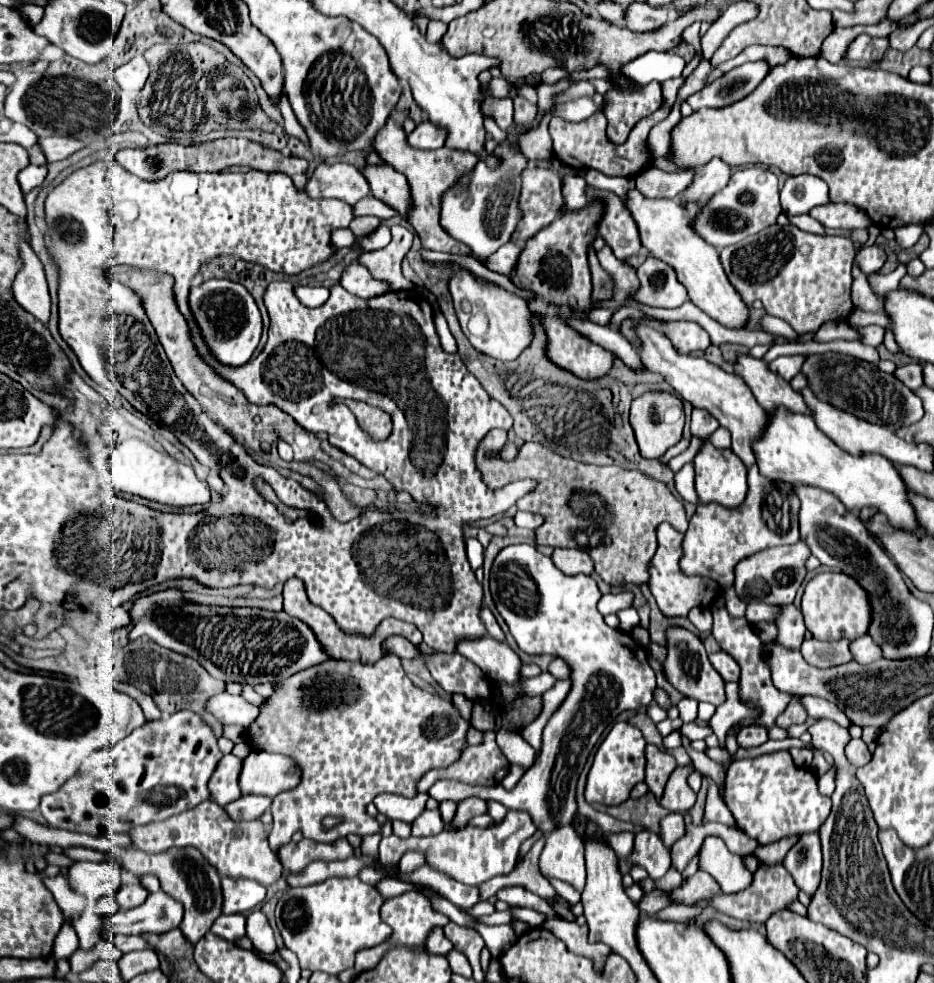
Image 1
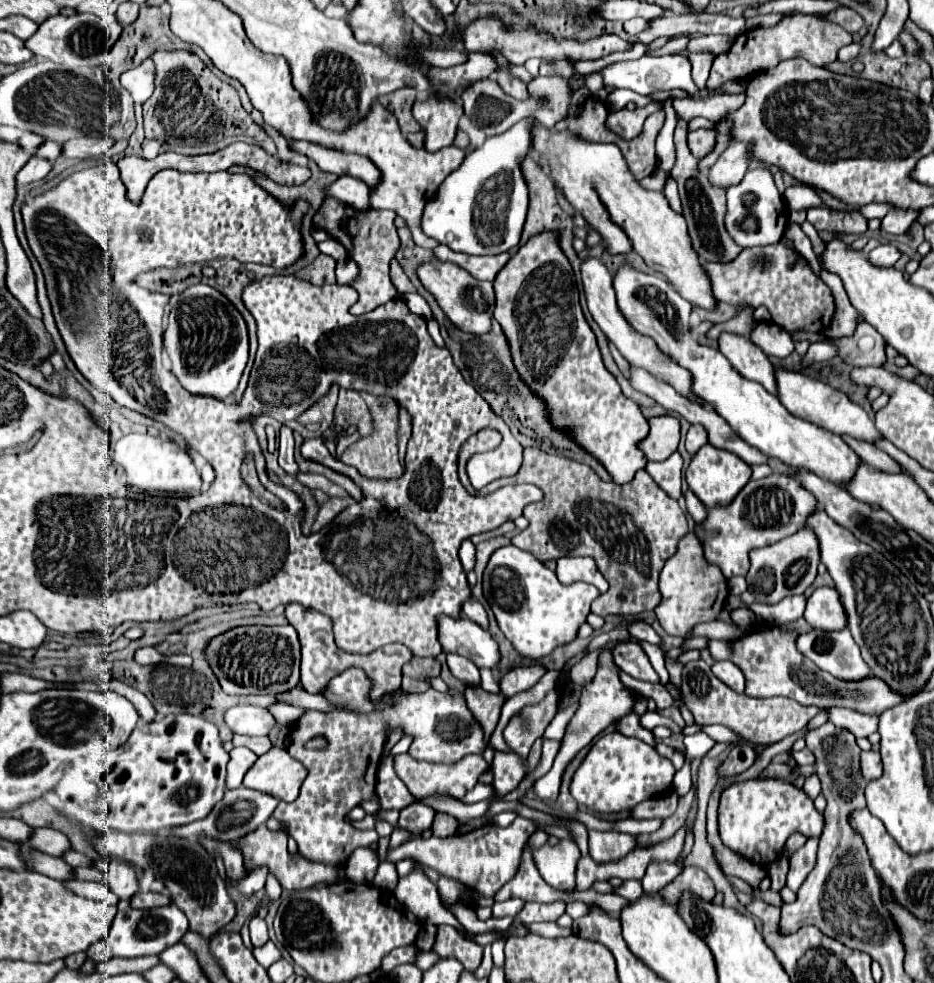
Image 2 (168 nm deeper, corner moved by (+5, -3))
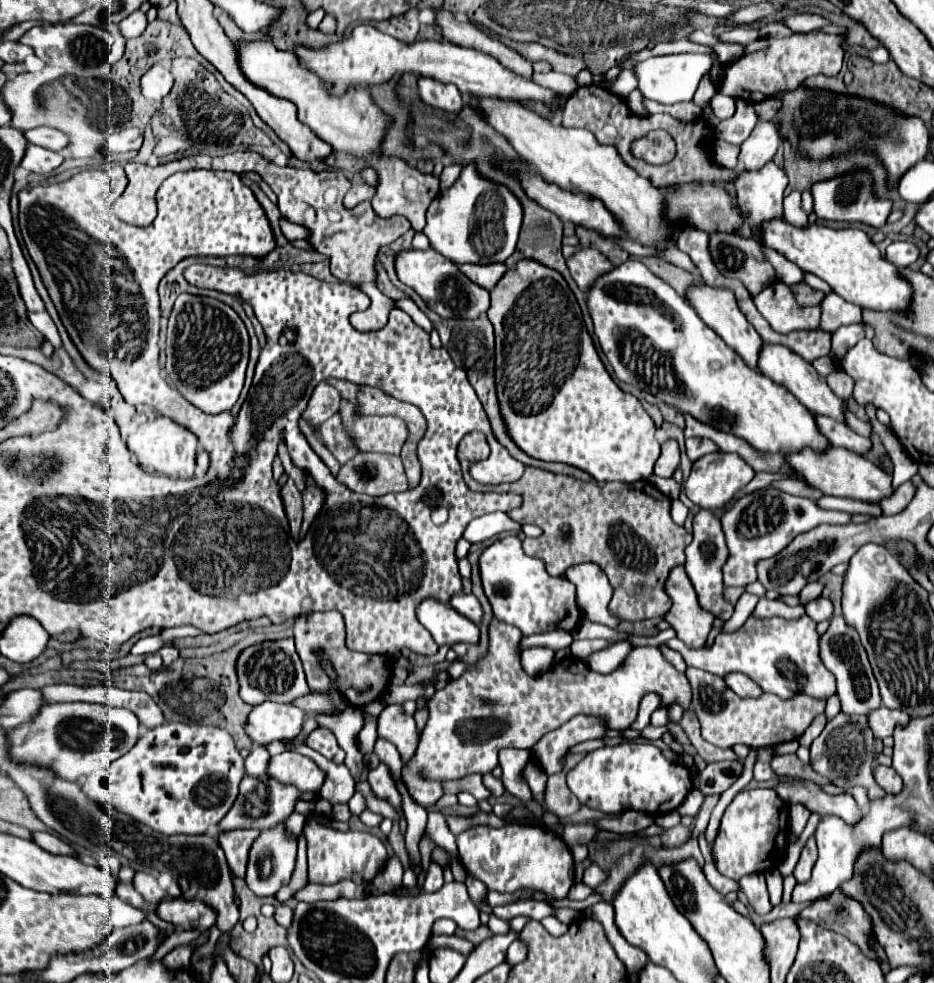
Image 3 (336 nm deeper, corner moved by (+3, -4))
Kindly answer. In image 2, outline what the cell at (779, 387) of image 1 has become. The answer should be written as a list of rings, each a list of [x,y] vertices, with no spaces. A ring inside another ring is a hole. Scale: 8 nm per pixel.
[[[721,334],[719,350],[743,378],[759,382],[769,394],[777,396],[775,368],[765,352],[757,348],[749,338],[737,334]]]

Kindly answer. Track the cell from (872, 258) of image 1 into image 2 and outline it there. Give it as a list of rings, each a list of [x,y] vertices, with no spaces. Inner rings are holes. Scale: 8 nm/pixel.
[[[881,244],[881,246],[877,246],[877,248],[873,248],[871,252],[869,252],[869,260],[871,260],[871,264],[875,264],[875,266],[883,266],[883,268],[889,268],[889,266],[893,266],[897,260],[899,260],[899,250],[895,248],[895,246],[891,246],[891,244]]]

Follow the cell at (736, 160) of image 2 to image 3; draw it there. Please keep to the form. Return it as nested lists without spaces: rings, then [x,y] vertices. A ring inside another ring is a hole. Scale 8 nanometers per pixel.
[[[775,119],[759,121],[749,135],[749,139],[741,145],[739,165],[747,171],[763,167],[767,161],[773,159],[781,145],[781,133]]]

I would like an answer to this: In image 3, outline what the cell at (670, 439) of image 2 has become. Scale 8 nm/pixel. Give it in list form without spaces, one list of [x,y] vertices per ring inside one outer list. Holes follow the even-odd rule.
[[[667,439],[661,443],[661,455],[655,465],[655,475],[669,479],[673,477],[677,467],[679,467],[679,447],[673,439]]]

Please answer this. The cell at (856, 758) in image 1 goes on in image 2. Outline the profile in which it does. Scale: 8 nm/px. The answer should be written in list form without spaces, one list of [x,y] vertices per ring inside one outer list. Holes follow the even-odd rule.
[[[873,750],[861,752],[861,772],[863,772],[865,780],[879,778],[881,770],[883,770],[883,764],[881,764],[879,752],[873,752]]]

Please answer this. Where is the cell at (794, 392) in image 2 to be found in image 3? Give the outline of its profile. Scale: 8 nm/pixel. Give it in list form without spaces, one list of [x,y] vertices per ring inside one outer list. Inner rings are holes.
[[[763,343],[757,367],[759,367],[759,371],[763,375],[771,377],[775,383],[781,383],[783,387],[787,387],[811,413],[819,413],[819,415],[833,417],[837,421],[845,421],[845,417],[843,417],[843,405],[845,403],[829,389],[825,377],[821,377],[809,361],[805,361],[801,355],[793,353],[789,347],[773,345],[773,343]]]

